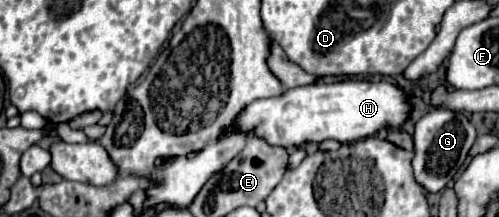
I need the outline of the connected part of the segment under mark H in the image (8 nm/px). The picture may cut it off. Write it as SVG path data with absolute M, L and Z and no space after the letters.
M344 81L344 83L312 83L304 87L292 87L286 89L278 97L268 99L256 99L250 105L246 105L234 123L234 131L244 133L248 137L260 137L268 145L276 147L302 147L306 143L322 143L324 139L336 139L340 143L352 143L358 139L366 139L370 135L376 135L386 125L390 127L402 127L410 113L410 105L404 99L404 91L388 81Z

